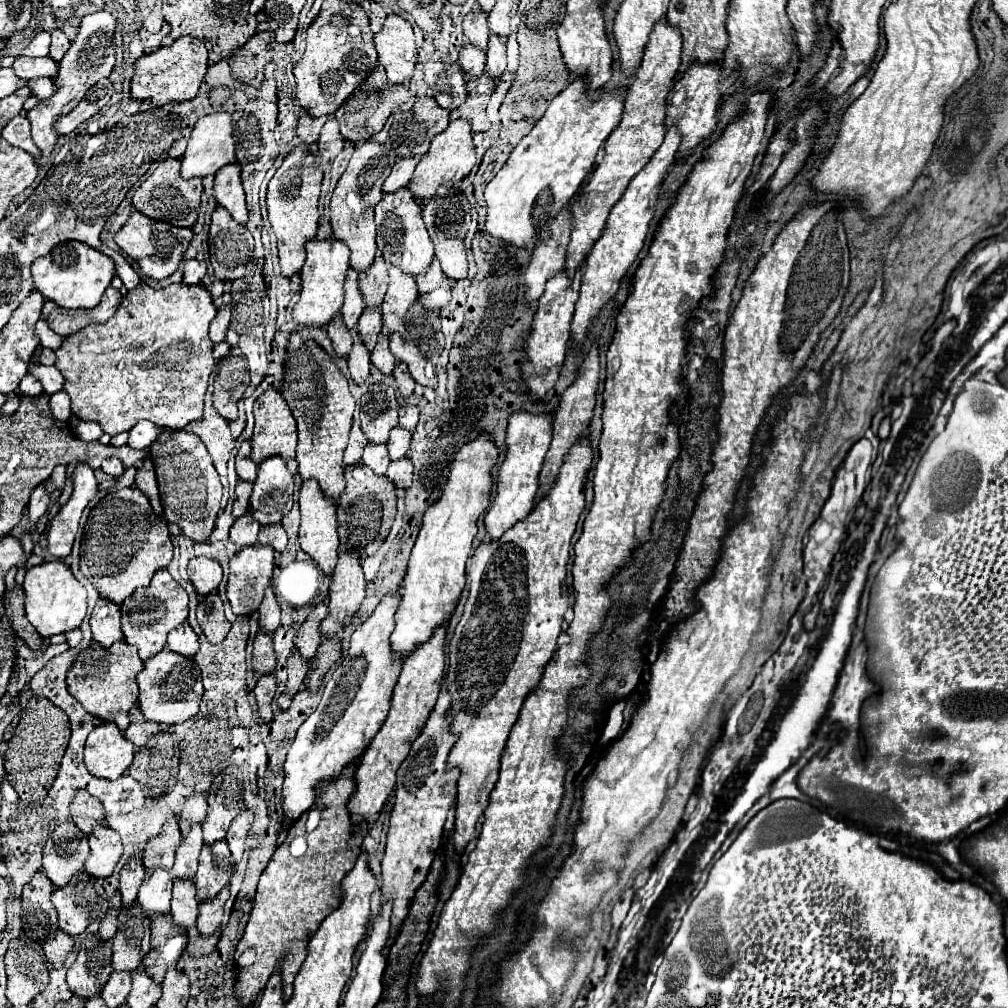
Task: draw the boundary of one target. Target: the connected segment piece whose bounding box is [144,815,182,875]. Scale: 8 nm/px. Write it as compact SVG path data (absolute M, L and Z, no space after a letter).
M170 815L166 819L162 831L146 843L144 867L146 867L148 875L156 867L168 867L168 869L172 867L174 851L176 851L176 845L180 839L182 839L182 835L180 835L180 827L178 827L178 819L176 819L176 815Z

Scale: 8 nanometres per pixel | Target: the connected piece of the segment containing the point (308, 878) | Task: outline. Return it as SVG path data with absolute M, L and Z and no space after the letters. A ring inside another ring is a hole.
M346 767L340 779L323 781L316 787L316 803L308 810L307 821L304 813L288 829L288 837L276 849L260 877L250 921L234 953L238 963L234 995L242 1007L254 1005L276 967L280 967L286 1001L292 997L292 983L308 955L306 947L310 937L342 901L340 881L352 871L360 855L362 839L368 833L368 825L364 823L358 833L352 833L352 819L346 809L346 803L356 789L354 771L354 767ZM246 951L254 951L254 961L250 965L240 963L240 957Z

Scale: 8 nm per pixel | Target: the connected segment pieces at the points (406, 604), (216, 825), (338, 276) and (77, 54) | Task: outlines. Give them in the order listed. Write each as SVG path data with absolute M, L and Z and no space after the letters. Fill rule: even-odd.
M480 435L480 439L464 445L450 467L442 497L432 507L428 507L424 515L420 535L410 555L402 601L394 615L396 629L390 637L392 653L400 655L400 659L406 659L418 645L426 643L434 635L434 629L448 623L458 605L458 599L466 585L464 565L470 557L472 541L476 537L476 521L480 513L490 505L490 469L494 467L496 459L498 449L492 443L490 435Z
M228 765L220 775L214 777L214 783L208 791L208 815L202 823L204 843L216 843L224 839L232 819L244 807L244 785L240 783L238 765Z
M330 237L330 239L310 239L306 243L306 251L308 251L308 259L300 271L302 277L302 291L300 291L300 301L296 303L292 317L298 323L304 325L326 325L332 315L342 307L344 303L344 279L346 279L346 271L348 271L348 259L350 259L350 251L348 245Z
M98 11L98 13L92 13L92 15L86 15L82 19L82 25L80 25L80 31L78 31L78 37L76 41L70 45L68 53L64 55L64 59L60 61L60 69L58 69L58 75L56 75L56 93L38 103L34 109L28 111L28 121L32 123L32 139L36 143L36 147L42 151L42 157L36 159L36 165L38 167L44 167L48 163L48 157L50 153L54 151L60 135L56 133L54 125L60 117L68 115L80 101L82 97L86 95L86 91L98 81L98 79L104 79L104 77L110 77L112 73L112 67L114 67L114 61L116 61L116 45L114 45L114 33L116 33L116 19L106 13L106 11Z

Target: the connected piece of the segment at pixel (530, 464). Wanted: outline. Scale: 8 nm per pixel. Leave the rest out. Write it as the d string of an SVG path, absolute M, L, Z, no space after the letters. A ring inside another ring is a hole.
M518 411L510 415L508 431L506 431L506 457L498 471L496 479L496 497L492 507L486 513L486 531L492 541L498 541L514 523L528 517L534 507L534 497L538 491L538 473L542 469L544 455L550 447L552 433L552 415L532 415L526 411Z

